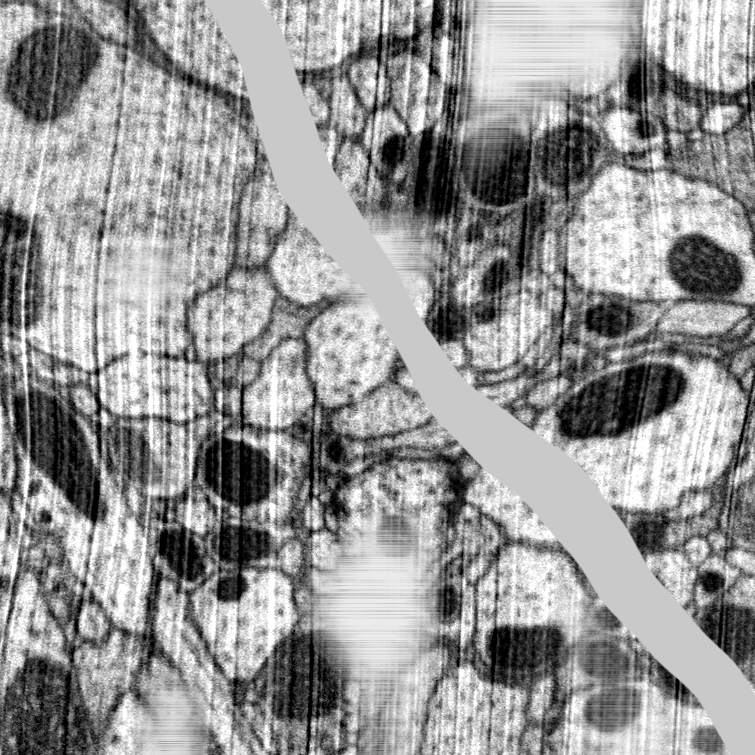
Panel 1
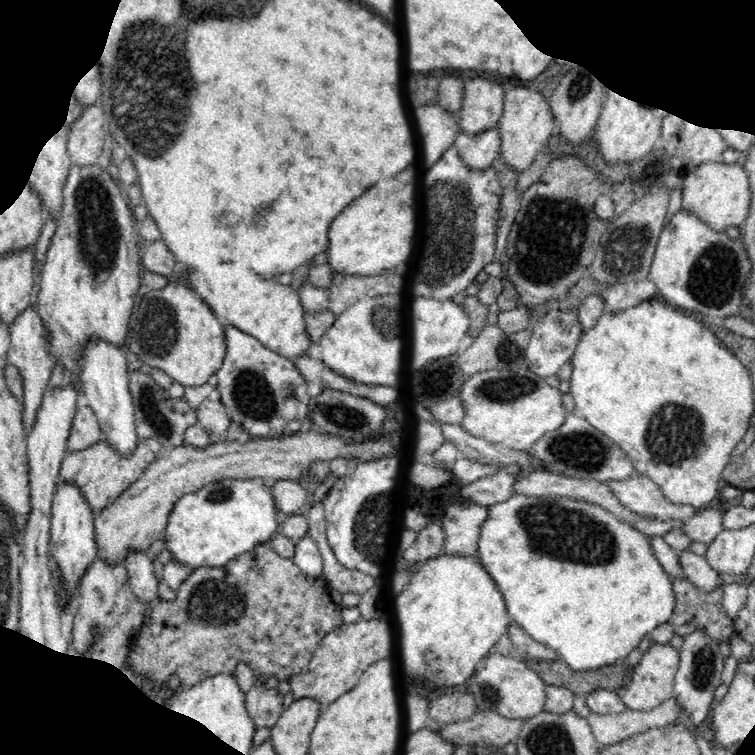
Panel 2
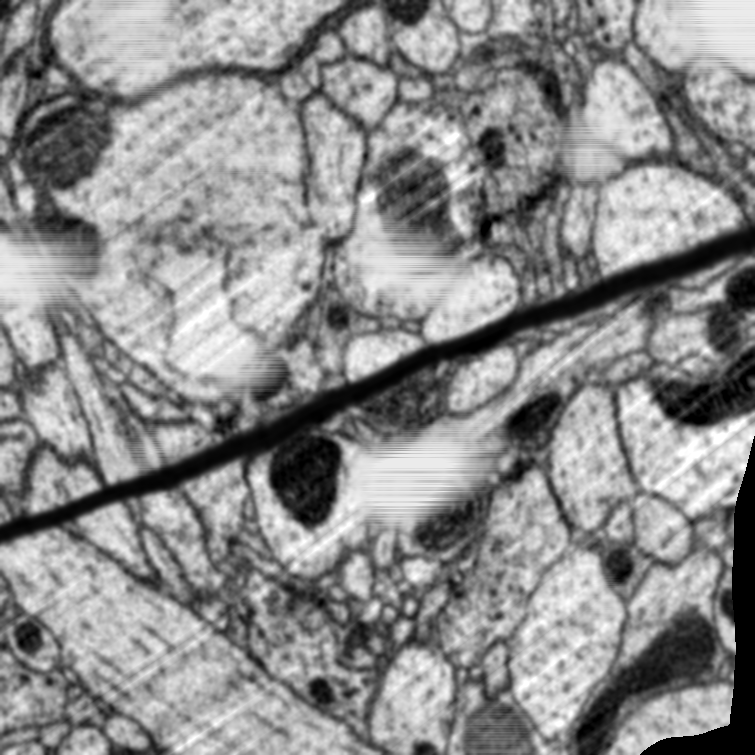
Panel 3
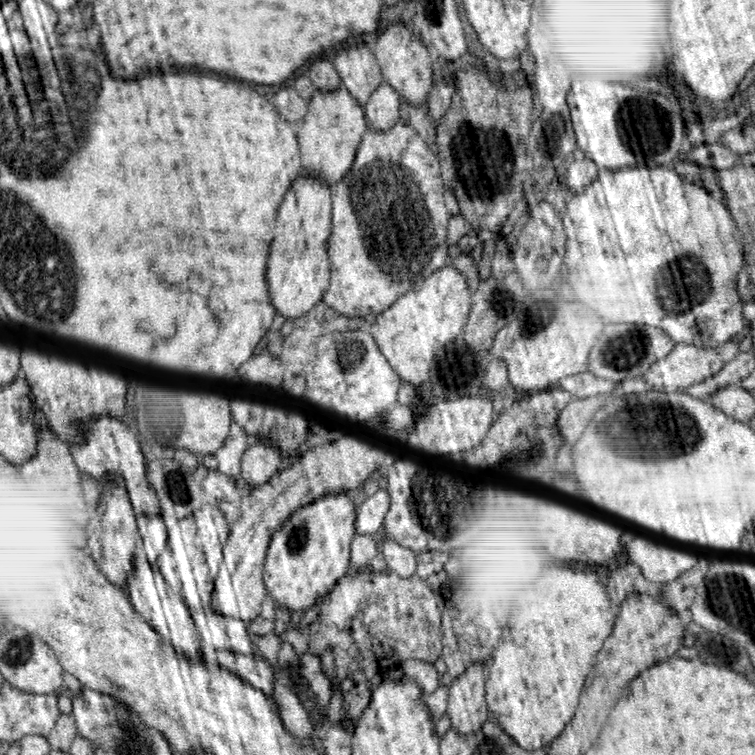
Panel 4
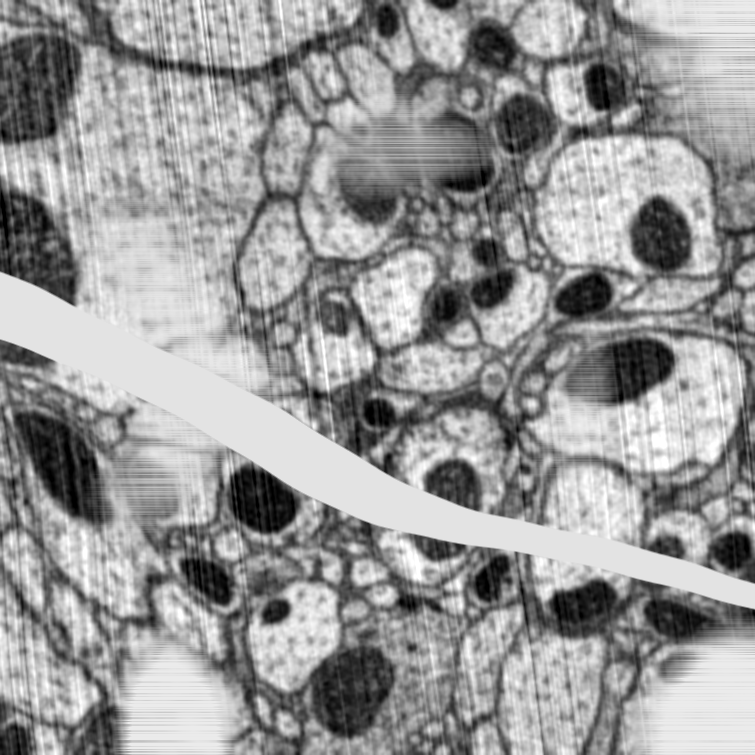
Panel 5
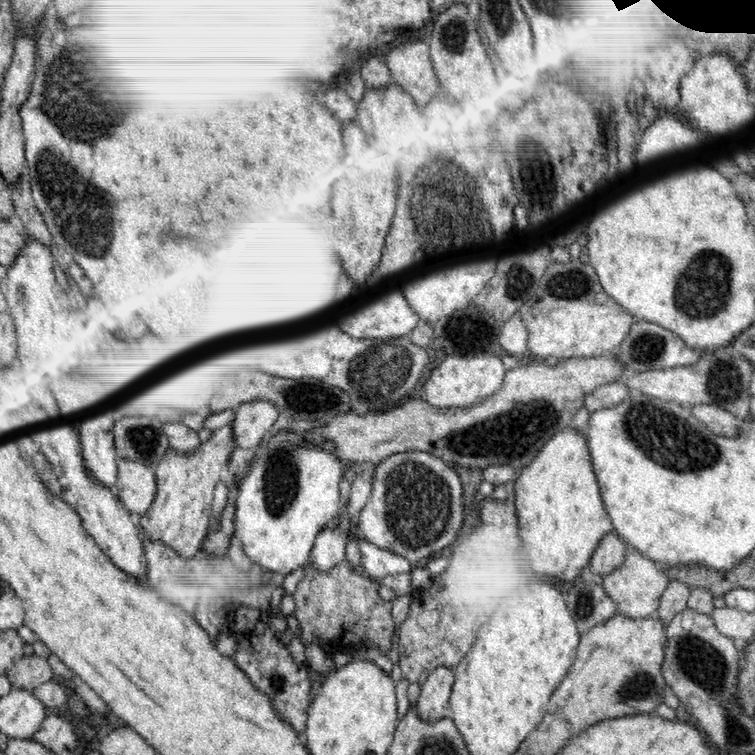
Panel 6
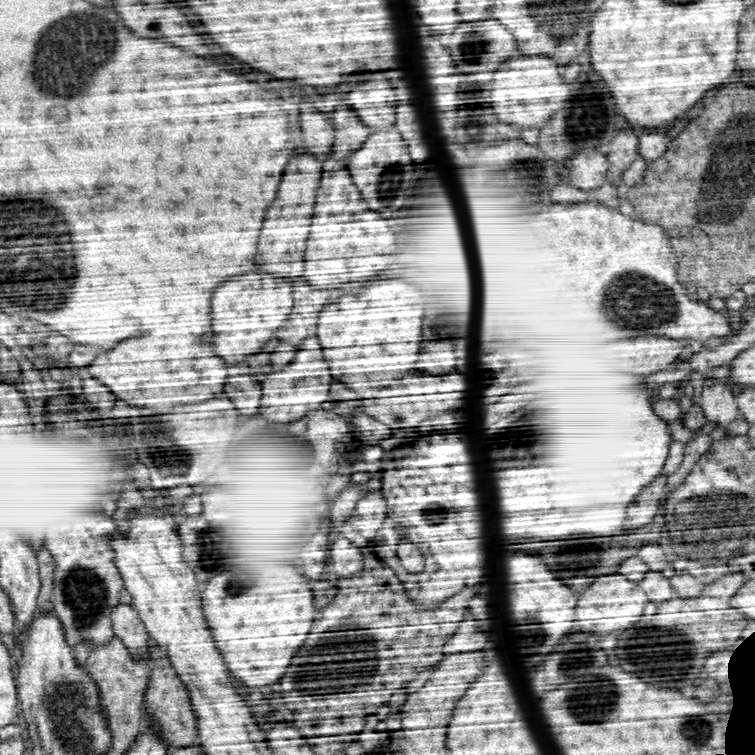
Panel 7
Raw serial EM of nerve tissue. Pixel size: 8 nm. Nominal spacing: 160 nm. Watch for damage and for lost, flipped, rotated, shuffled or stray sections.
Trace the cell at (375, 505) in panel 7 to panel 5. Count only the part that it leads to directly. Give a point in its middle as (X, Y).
(365, 573)

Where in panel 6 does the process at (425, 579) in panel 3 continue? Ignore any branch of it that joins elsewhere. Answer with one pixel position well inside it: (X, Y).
(375, 563)

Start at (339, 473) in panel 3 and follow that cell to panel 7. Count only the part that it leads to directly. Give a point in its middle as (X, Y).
(260, 610)

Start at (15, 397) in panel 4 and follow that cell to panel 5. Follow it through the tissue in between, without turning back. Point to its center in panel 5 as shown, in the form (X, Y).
(18, 553)

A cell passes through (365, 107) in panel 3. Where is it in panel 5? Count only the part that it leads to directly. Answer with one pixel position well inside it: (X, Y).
(285, 159)

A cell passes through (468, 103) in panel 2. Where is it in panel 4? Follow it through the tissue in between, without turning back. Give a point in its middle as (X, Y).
(357, 68)

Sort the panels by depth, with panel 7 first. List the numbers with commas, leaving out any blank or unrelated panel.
7, 1, 5, 2, 4, 6, 3

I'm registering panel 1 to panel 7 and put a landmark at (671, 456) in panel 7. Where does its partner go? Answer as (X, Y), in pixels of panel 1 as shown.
(721, 430)

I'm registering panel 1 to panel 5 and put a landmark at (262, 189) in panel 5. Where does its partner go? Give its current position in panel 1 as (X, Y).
(248, 221)

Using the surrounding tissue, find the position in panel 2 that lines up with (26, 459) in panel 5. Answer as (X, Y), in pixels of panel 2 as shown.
(61, 234)

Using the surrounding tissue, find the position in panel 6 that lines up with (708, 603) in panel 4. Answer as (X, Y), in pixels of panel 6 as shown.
(664, 656)

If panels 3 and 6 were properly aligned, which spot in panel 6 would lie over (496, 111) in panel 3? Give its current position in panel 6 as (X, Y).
(552, 136)

